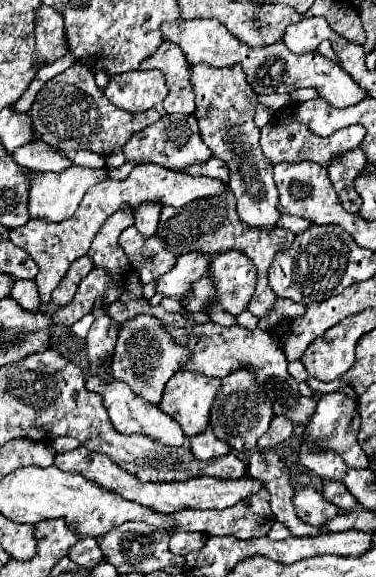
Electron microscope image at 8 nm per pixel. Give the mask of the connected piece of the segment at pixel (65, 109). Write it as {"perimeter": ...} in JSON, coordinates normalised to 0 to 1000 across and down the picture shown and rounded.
{"perimeter":[[[210,107],[189,111],[173,125],[152,128],[109,153],[77,201],[109,243],[120,243],[146,260],[242,260],[274,270],[322,256],[343,243],[343,236],[375,229],[428,205],[418,191],[354,198],[301,184],[279,170],[274,156],[253,146],[253,128]]]}

